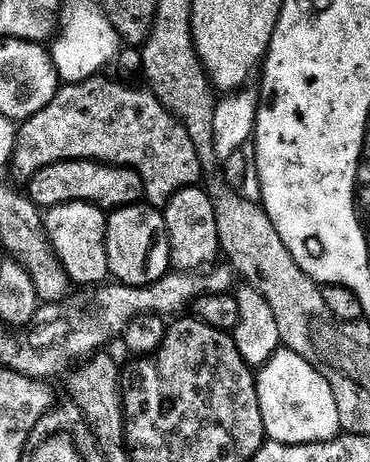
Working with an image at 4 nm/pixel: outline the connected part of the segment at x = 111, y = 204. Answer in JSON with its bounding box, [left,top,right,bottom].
[28,159,146,209]

